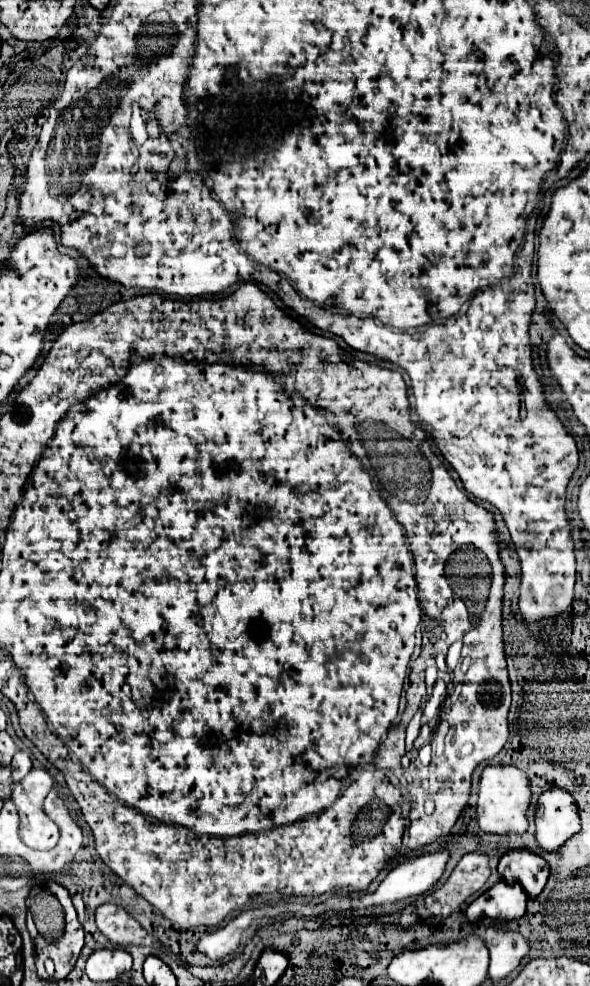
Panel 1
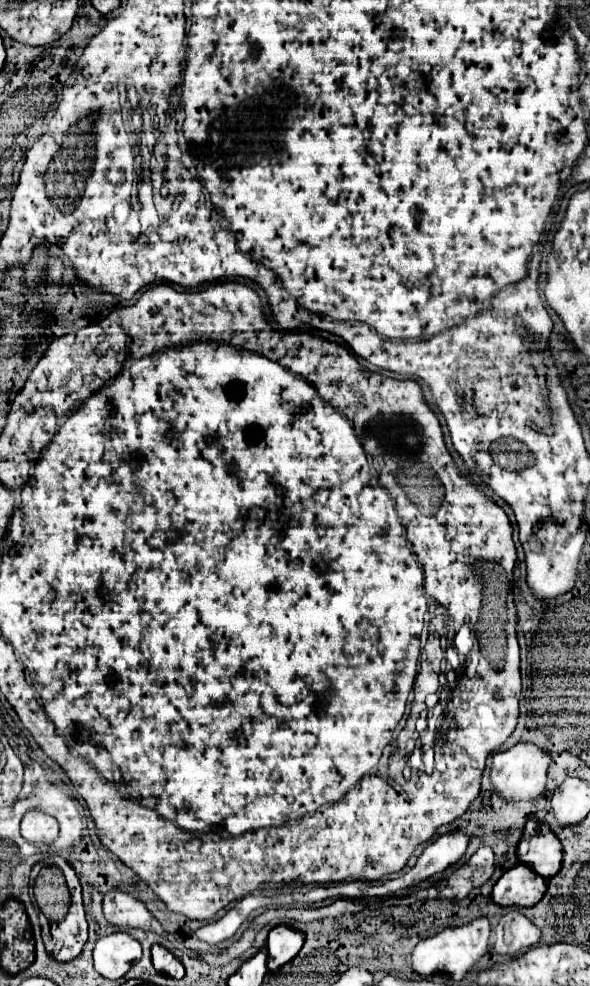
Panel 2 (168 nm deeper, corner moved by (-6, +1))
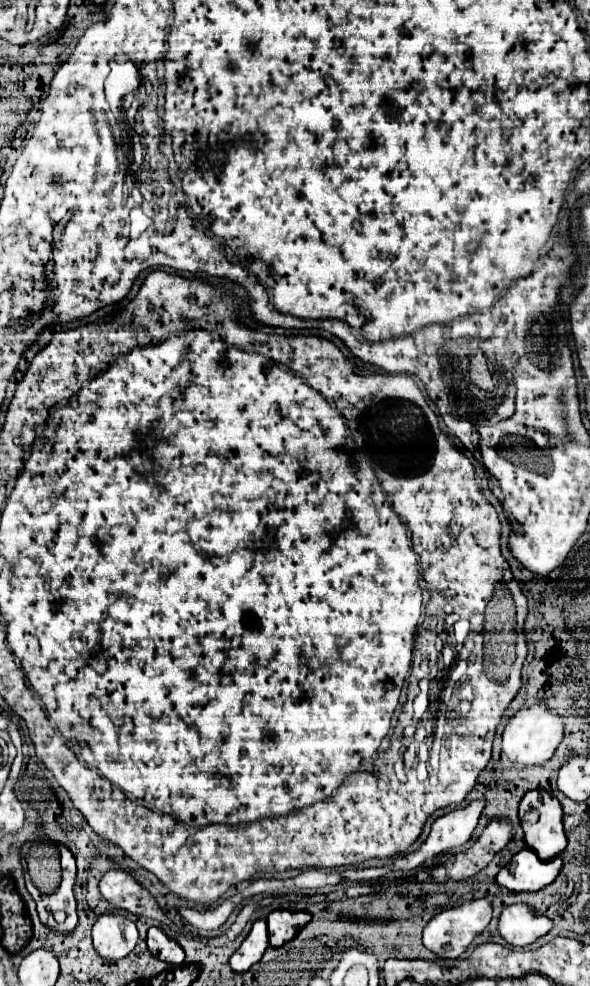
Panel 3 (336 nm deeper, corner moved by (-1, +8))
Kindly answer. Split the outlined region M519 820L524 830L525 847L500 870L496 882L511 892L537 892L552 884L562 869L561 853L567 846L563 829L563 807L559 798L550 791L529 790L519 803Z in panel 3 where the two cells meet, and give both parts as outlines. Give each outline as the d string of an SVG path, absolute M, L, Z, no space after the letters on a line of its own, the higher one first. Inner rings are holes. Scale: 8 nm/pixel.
M546 789L526 792L519 803L525 847L534 850L541 860L550 861L566 849L563 807L559 798Z
M523 847L500 870L496 882L511 892L537 892L556 880L562 865L561 855L550 861L543 861L534 850Z

